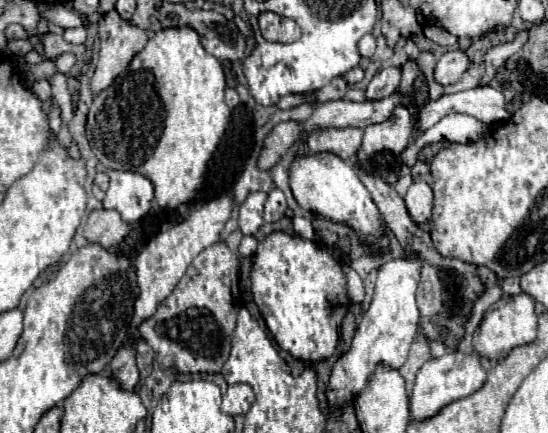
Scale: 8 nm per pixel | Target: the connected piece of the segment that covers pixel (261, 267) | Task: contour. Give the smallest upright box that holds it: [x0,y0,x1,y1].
[252,234,350,362]

